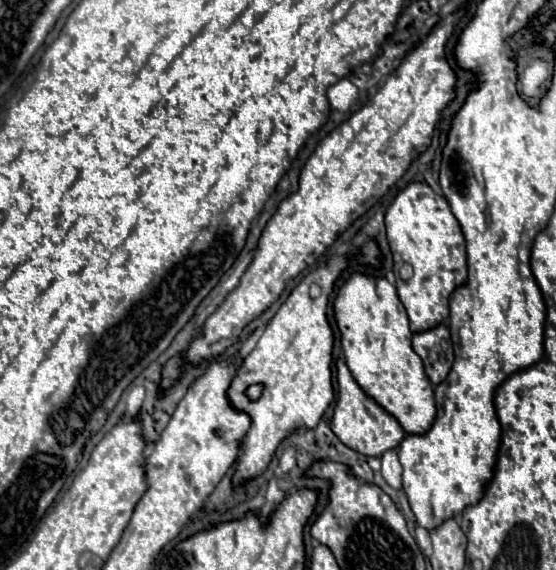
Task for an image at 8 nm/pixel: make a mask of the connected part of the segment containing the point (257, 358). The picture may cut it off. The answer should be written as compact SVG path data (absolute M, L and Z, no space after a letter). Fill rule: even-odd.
M335 256L307 274L267 324L253 352L247 354L243 364L237 368L237 374L227 390L227 398L235 410L249 414L251 426L241 442L241 454L237 458L235 474L231 476L233 486L243 486L261 476L273 460L277 446L301 428L315 428L323 412L333 402L333 332L325 312L333 284L345 266L347 256ZM251 384L263 384L259 400L249 400L245 394Z

